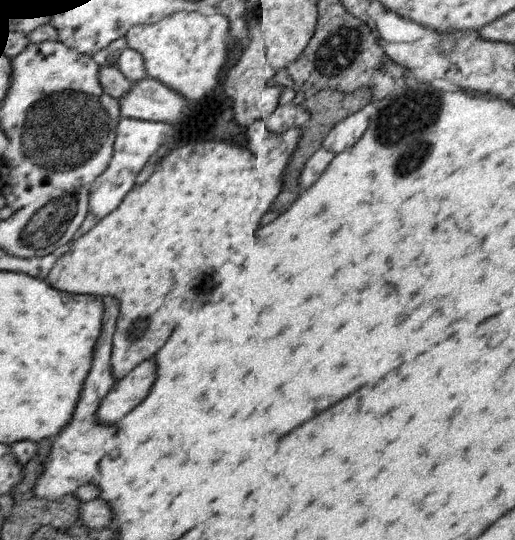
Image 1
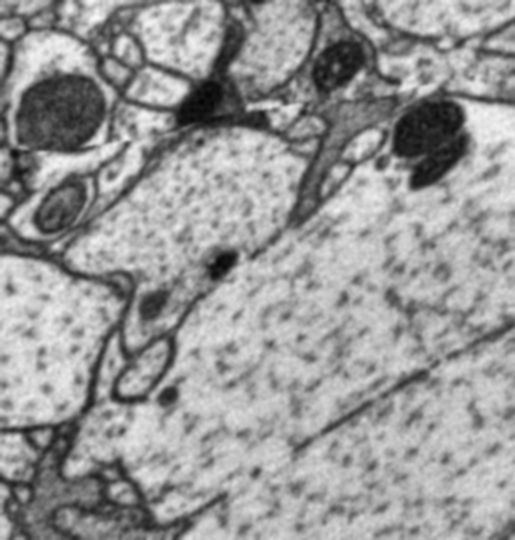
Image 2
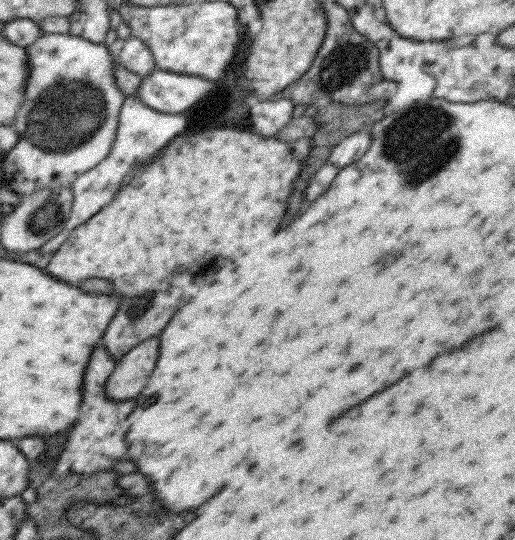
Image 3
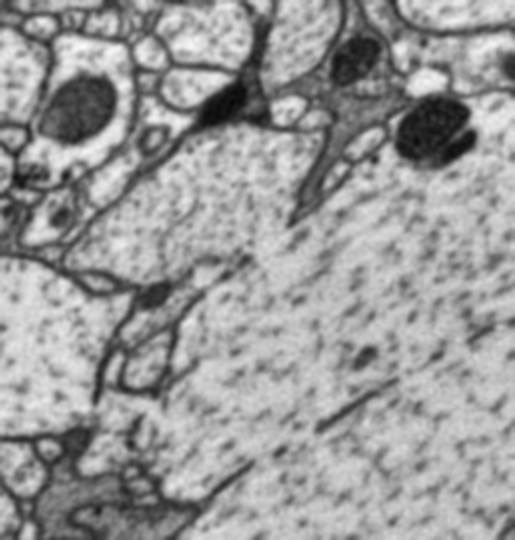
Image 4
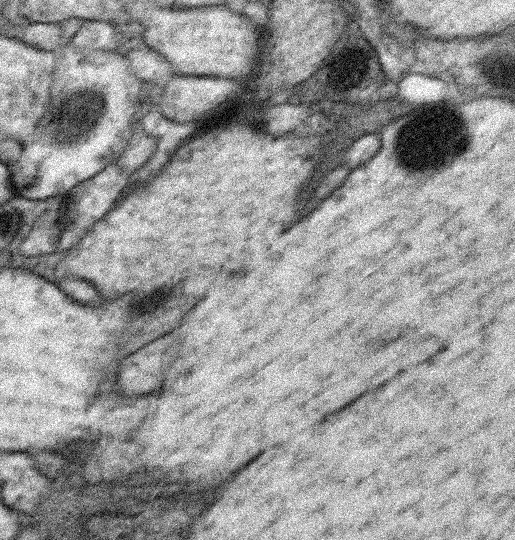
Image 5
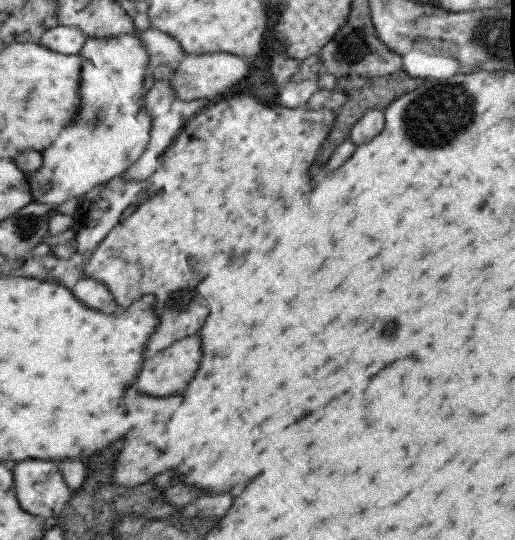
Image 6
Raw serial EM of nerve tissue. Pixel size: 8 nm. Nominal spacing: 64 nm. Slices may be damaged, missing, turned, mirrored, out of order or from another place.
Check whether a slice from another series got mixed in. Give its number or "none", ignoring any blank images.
none

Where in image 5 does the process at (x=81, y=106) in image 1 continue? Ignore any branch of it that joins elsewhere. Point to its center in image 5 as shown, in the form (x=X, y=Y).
(x=90, y=117)

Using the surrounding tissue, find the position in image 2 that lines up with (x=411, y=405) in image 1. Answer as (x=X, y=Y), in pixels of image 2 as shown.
(x=422, y=419)

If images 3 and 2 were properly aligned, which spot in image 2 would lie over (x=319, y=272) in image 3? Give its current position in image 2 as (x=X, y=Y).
(x=338, y=265)

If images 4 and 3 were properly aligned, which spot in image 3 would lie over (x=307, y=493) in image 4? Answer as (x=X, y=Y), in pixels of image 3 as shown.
(x=316, y=488)

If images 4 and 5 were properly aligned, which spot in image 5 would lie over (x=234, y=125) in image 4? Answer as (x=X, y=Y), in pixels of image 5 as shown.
(x=225, y=134)

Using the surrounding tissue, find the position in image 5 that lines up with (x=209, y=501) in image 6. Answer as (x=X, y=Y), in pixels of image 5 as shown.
(x=212, y=478)

